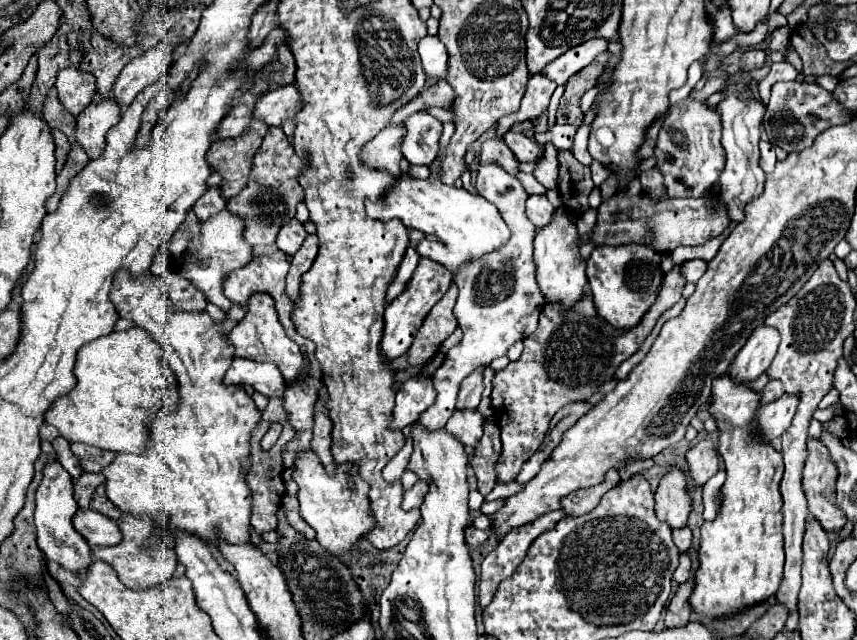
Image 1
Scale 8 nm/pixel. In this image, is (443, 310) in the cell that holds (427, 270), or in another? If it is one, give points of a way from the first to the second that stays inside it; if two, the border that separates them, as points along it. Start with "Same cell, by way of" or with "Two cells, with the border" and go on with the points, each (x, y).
Two cells, with the border (408, 353), (421, 324), (423, 324), (423, 320), (431, 311), (431, 308), (449, 290), (451, 284), (454, 283)

